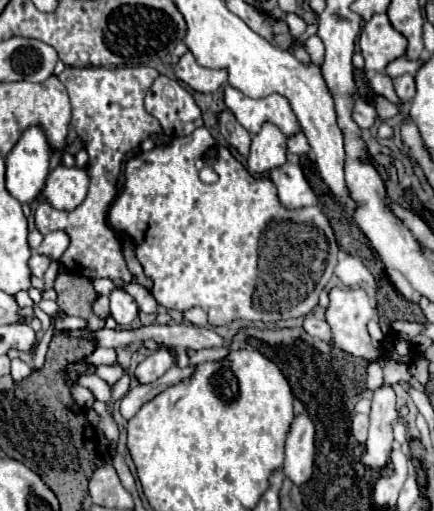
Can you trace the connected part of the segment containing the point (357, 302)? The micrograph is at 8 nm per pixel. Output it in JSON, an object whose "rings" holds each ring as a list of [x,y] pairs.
{"rings":[[[334,287],[330,289],[330,305],[326,309],[326,321],[332,327],[334,333],[334,347],[340,347],[342,351],[356,355],[356,357],[364,357],[368,361],[378,361],[380,351],[370,343],[370,335],[368,335],[368,321],[372,319],[374,311],[370,307],[368,295],[364,289],[348,289],[348,287]]]}

